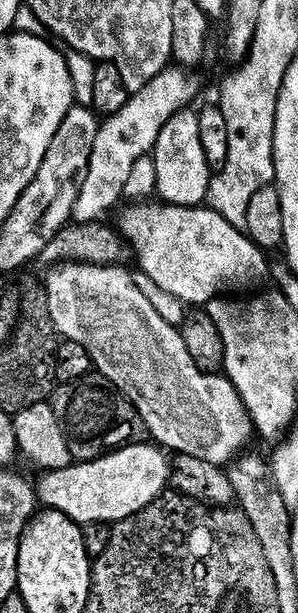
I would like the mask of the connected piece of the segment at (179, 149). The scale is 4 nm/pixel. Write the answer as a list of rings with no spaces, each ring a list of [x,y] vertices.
[[[192,109],[181,110],[169,117],[167,124],[169,130],[164,127],[159,132],[157,144],[151,155],[157,173],[156,193],[171,206],[195,206],[200,207],[208,196],[209,181],[211,177],[211,165],[204,154],[204,146],[197,146],[197,138],[200,136],[200,120],[193,122],[197,114]]]

